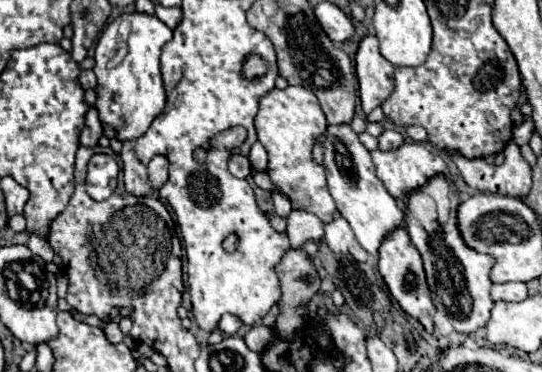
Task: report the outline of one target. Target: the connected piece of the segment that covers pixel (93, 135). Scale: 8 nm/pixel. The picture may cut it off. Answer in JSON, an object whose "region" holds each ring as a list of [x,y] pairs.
{"region":[[[91,106],[85,114],[85,128],[81,130],[81,144],[83,146],[97,146],[99,138],[103,136],[103,124],[99,120],[99,112]]]}

